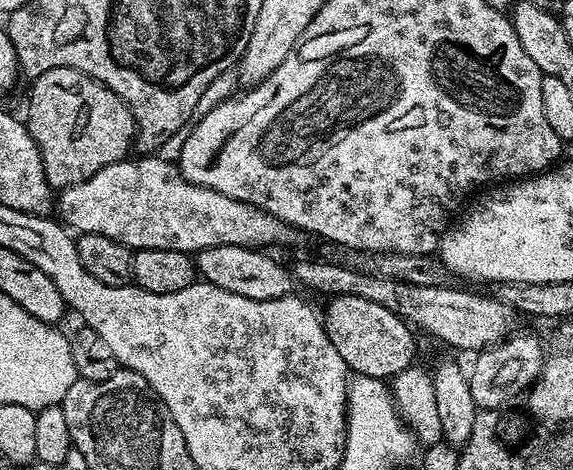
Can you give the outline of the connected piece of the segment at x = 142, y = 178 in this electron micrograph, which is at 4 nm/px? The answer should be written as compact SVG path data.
M138 156L135 162L123 160L100 168L96 176L88 176L75 186L67 186L57 195L56 210L61 221L71 231L78 234L99 234L108 236L120 244L130 247L131 251L144 248L168 248L185 254L204 248L216 248L224 244L233 246L252 246L255 248L274 248L277 242L290 242L296 236L296 230L287 222L282 222L266 210L256 208L247 202L232 200L224 192L192 184L183 176L173 161L166 161L159 156Z

